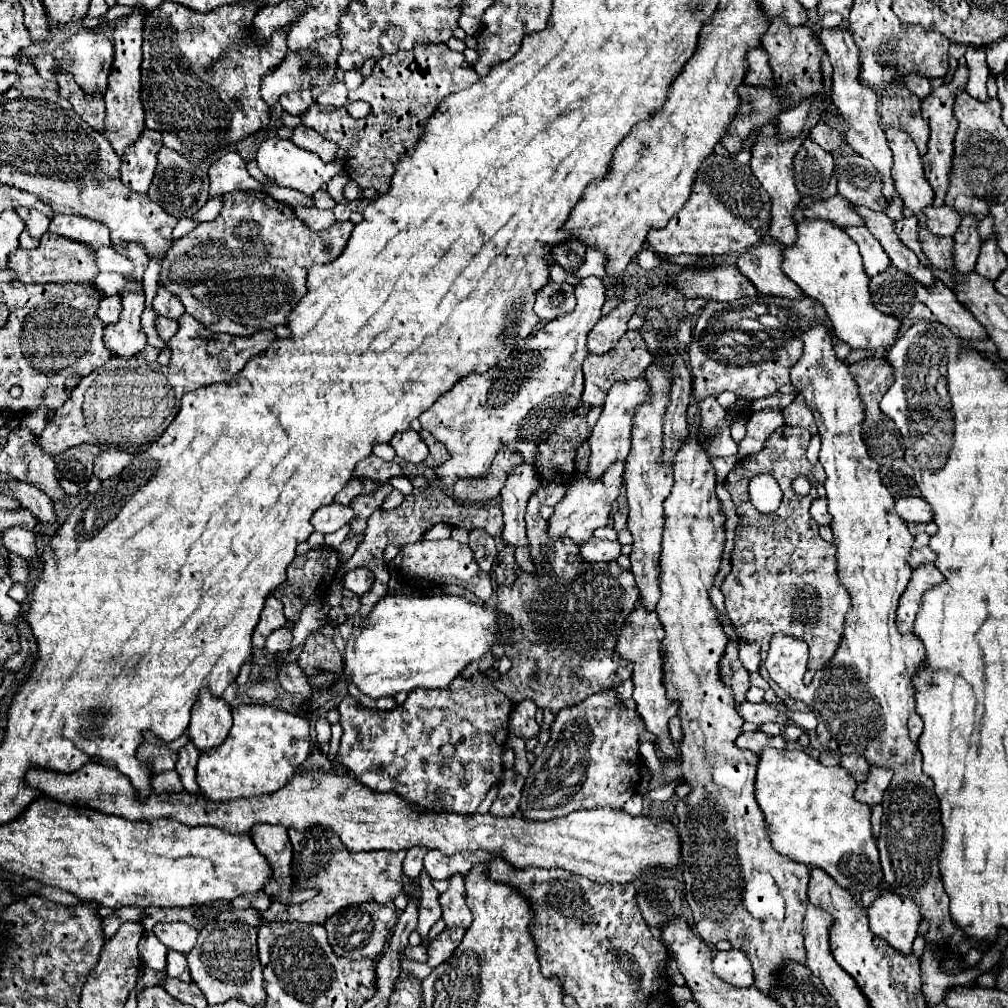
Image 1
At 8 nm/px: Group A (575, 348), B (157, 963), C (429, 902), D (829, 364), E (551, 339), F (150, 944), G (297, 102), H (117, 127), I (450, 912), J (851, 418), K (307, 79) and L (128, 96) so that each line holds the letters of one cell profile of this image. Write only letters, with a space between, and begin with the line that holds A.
A E
B F
C
D J
G
H L
I
K

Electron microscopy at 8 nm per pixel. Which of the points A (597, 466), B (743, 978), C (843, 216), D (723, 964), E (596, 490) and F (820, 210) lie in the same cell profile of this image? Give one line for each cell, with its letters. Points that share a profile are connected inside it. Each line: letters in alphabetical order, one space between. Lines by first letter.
A
B D
C F
E

